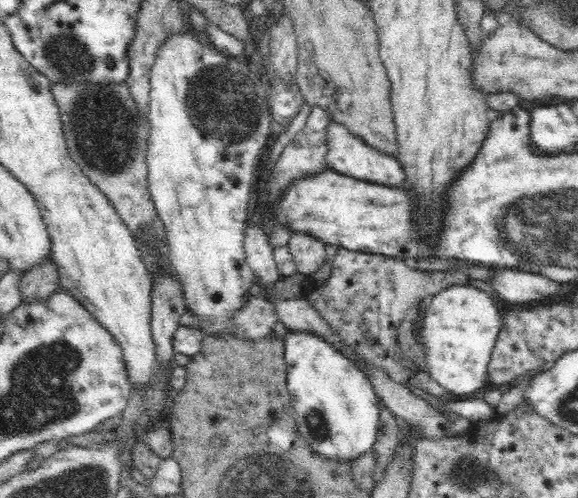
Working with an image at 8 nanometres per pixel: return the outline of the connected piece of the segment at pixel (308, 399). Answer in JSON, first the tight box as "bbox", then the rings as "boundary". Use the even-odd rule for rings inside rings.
{"bbox":[283,331,381,463],"boundary":[[[288,331],[283,341],[287,391],[302,439],[321,457],[336,462],[351,463],[373,450],[381,410],[370,379],[342,351],[314,333]]]}

